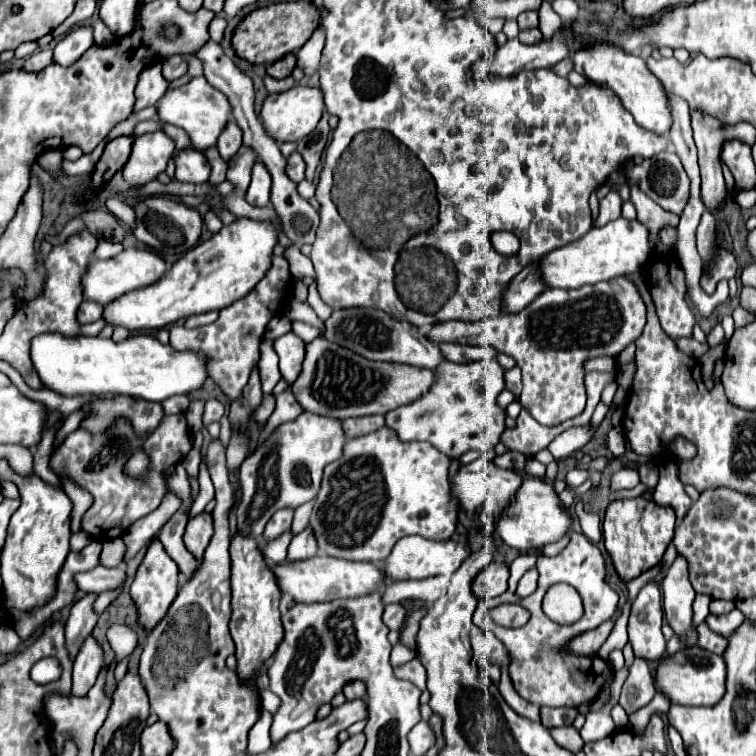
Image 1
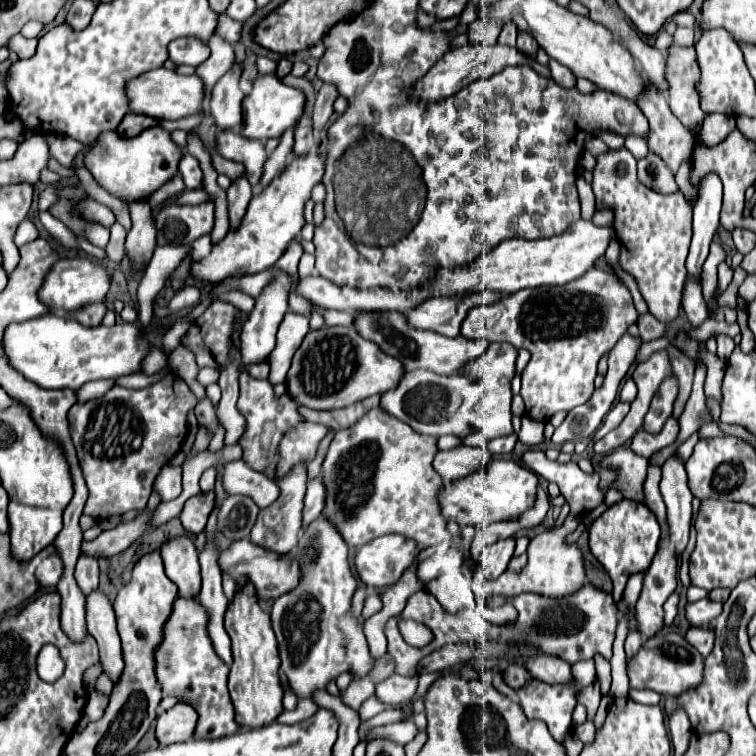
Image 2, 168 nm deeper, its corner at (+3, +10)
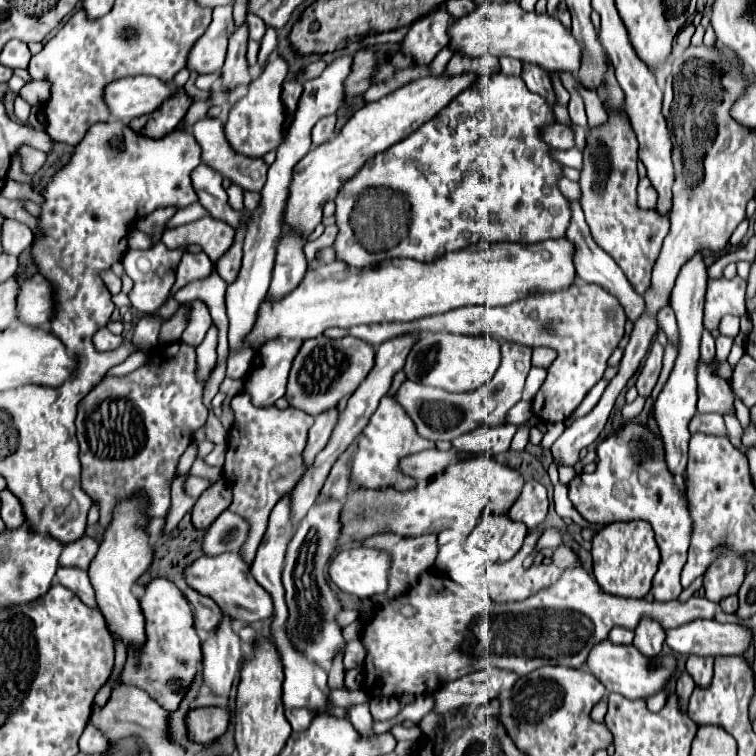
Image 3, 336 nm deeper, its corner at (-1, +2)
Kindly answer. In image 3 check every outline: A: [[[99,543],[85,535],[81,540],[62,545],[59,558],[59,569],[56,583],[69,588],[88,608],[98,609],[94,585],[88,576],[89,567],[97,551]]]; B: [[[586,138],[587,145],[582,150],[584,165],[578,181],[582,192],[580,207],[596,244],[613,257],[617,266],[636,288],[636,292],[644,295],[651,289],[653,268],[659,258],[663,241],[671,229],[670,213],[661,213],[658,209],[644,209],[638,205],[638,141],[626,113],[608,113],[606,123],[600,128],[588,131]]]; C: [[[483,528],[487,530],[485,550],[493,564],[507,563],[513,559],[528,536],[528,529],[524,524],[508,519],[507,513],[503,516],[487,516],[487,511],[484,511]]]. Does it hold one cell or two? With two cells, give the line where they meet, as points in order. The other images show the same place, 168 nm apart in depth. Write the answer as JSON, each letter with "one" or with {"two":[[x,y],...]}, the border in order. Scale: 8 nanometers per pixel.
{"A":{"two":[[60,566],[79,567],[87,572]]},"B":"one","C":"one"}

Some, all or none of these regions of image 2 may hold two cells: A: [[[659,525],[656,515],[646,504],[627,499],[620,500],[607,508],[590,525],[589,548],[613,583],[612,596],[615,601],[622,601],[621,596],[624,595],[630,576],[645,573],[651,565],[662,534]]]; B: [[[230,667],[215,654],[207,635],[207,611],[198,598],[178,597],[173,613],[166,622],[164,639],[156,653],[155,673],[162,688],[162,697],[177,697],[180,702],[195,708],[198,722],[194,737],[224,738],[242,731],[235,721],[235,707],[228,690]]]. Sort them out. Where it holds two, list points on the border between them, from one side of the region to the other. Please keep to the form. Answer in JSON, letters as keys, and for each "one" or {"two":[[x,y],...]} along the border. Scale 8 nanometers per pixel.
{"A":"one","B":"one"}

